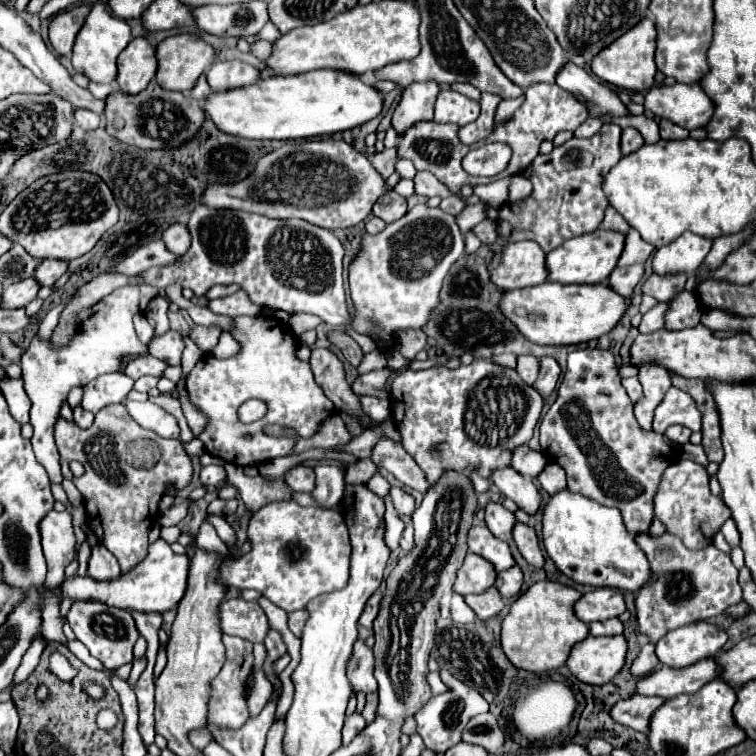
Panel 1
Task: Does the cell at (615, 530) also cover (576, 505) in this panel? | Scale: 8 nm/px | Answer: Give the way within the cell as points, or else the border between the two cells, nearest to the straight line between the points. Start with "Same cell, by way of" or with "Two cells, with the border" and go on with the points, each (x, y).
Same cell, by way of (596, 518)

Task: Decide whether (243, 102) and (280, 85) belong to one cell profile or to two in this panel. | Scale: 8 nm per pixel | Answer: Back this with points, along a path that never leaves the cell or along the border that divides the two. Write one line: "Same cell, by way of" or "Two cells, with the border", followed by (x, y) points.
Same cell, by way of (262, 95)

